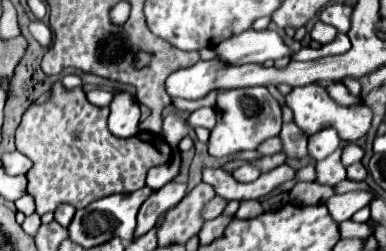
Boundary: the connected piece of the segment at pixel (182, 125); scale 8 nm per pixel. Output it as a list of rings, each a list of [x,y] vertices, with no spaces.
[[[170,114],[164,118],[164,124],[162,124],[162,136],[164,140],[176,148],[178,142],[188,136],[188,128],[186,128],[186,120],[180,116],[180,114]]]

